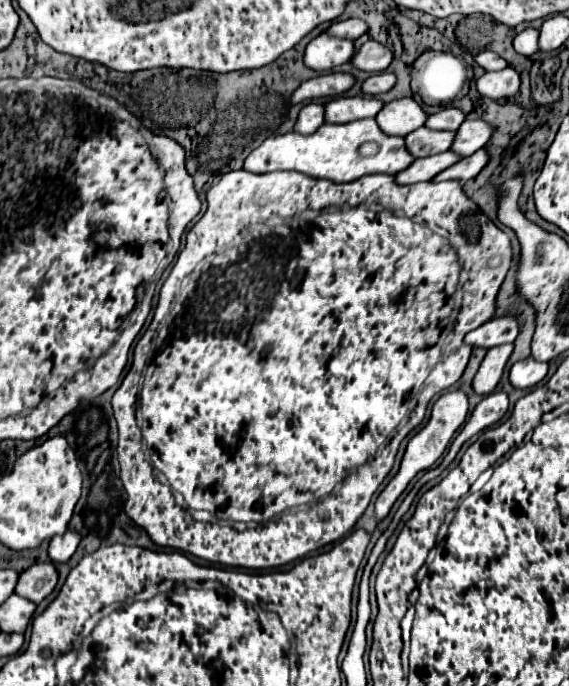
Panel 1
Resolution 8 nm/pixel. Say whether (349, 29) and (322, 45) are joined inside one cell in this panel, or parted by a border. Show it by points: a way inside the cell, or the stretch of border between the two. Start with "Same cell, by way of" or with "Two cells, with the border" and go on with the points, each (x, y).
Two cells, with the border (326, 32), (327, 34), (335, 35), (336, 37), (353, 39), (356, 41)

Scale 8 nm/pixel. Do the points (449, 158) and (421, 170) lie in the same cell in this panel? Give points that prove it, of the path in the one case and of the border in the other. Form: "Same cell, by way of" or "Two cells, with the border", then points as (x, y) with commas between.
Same cell, by way of (435, 166)

